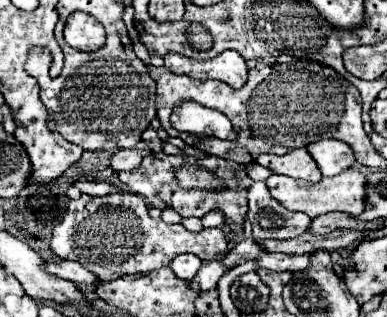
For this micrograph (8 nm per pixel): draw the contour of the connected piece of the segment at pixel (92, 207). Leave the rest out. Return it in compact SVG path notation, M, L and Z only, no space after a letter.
M118 192L118 194L102 196L102 198L82 194L78 200L70 200L62 224L56 226L52 232L50 248L56 256L64 260L80 262L86 270L94 272L102 282L106 282L106 280L116 280L124 274L150 272L150 270L164 268L178 254L186 254L186 252L196 254L202 260L222 258L228 252L228 242L226 242L226 234L220 228L204 228L202 232L194 234L194 232L188 232L182 224L166 224L162 220L152 220L148 216L148 204L140 196L132 192Z

